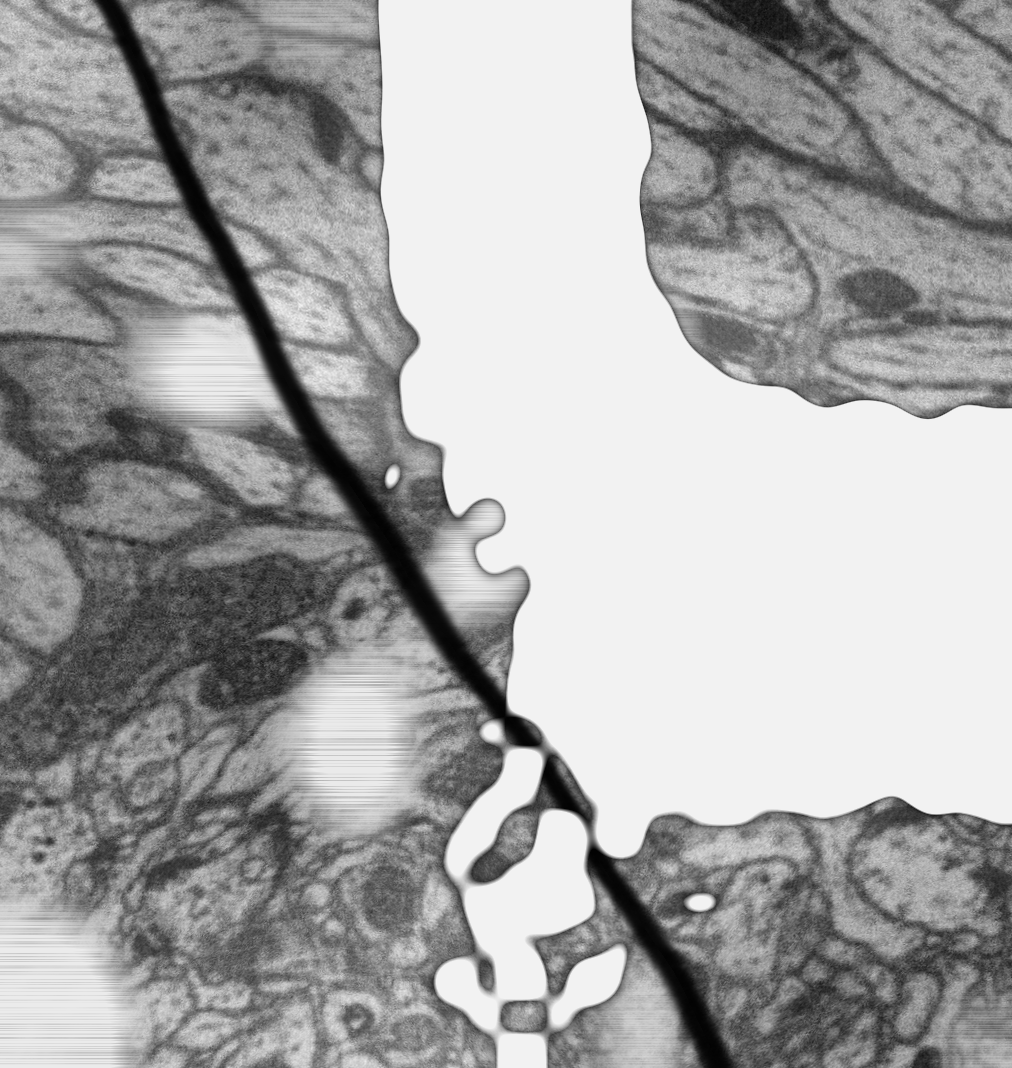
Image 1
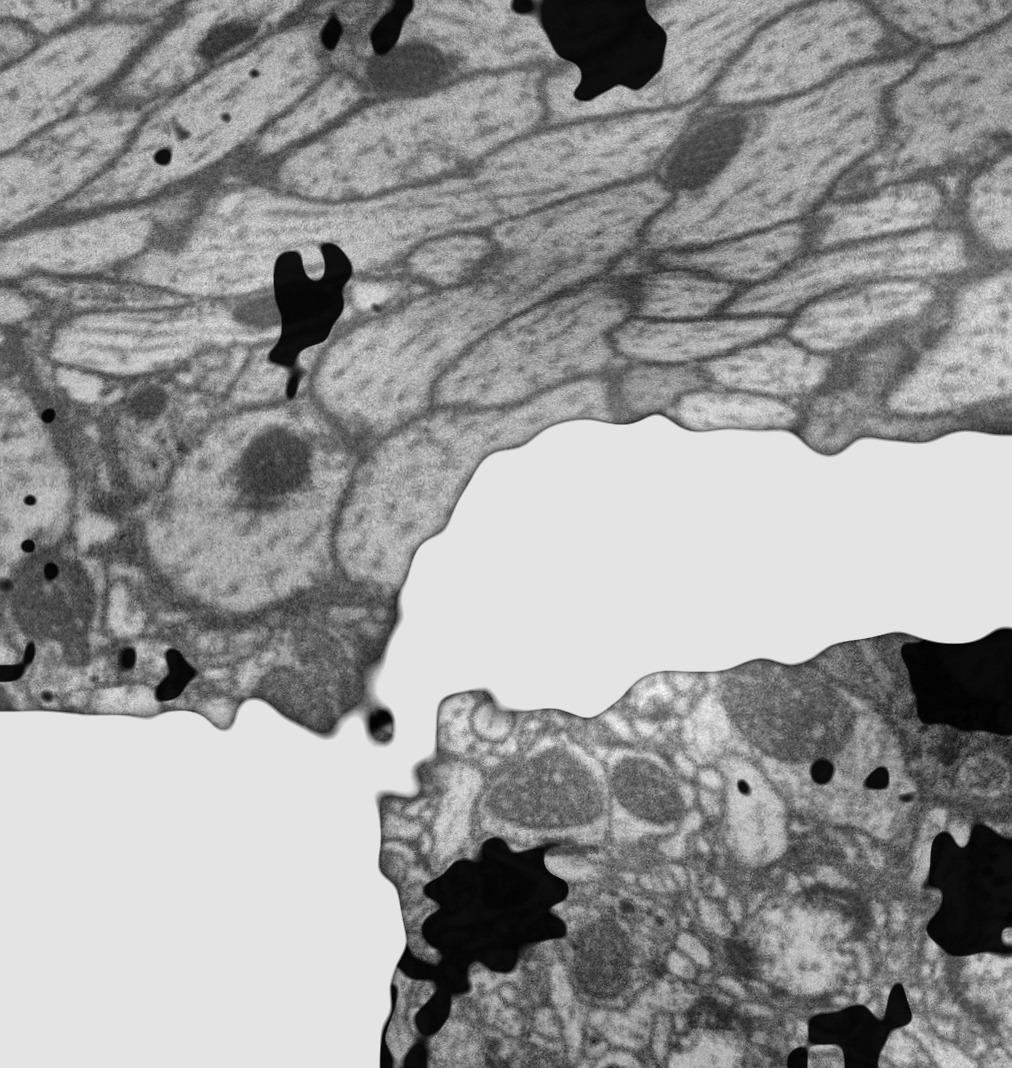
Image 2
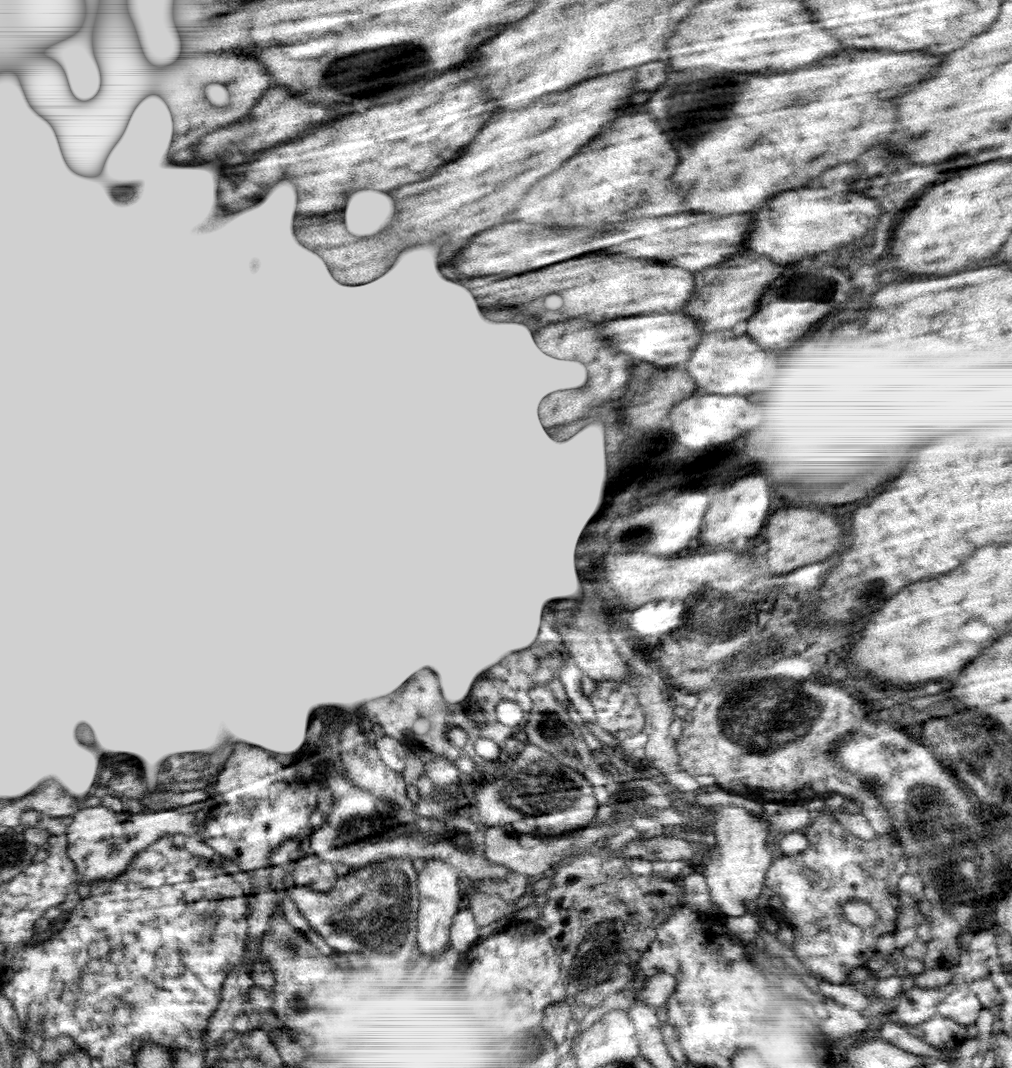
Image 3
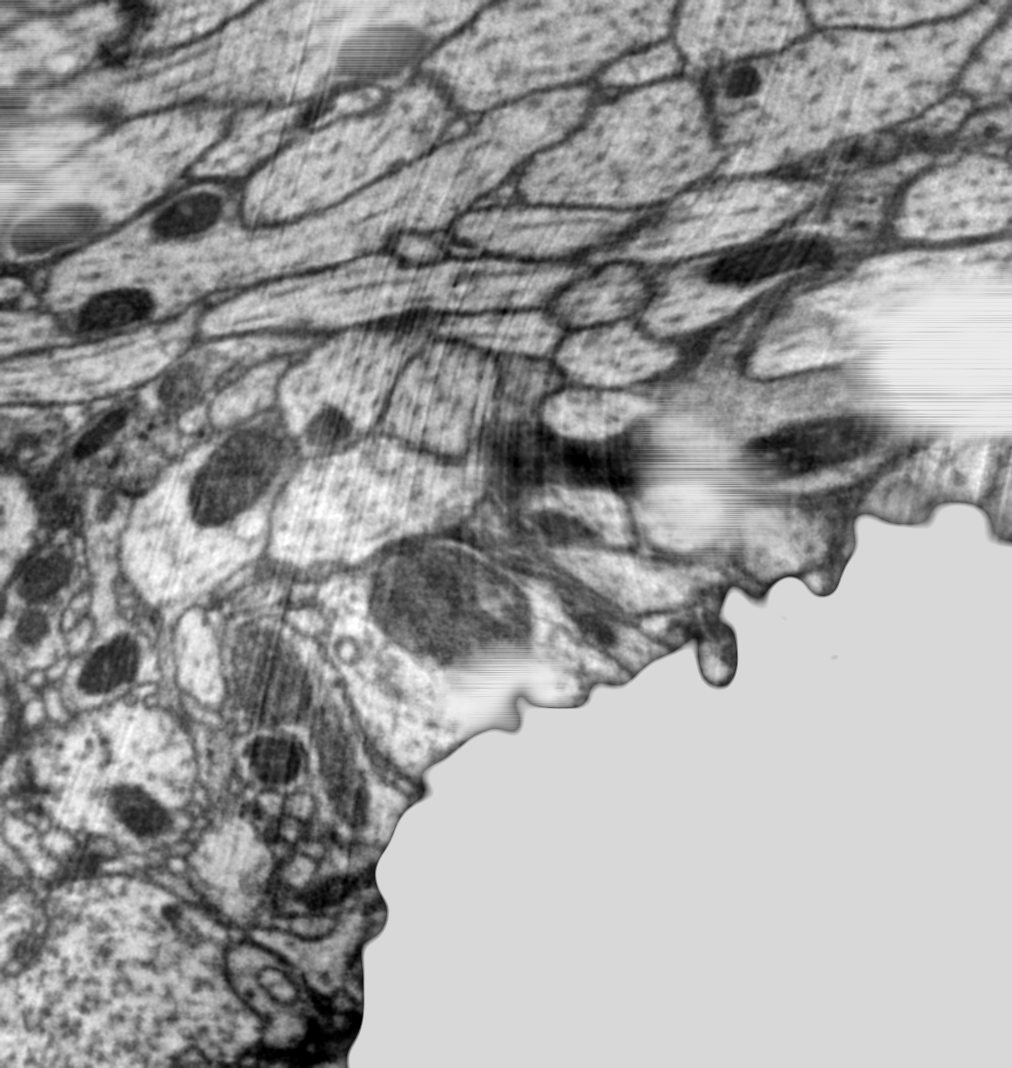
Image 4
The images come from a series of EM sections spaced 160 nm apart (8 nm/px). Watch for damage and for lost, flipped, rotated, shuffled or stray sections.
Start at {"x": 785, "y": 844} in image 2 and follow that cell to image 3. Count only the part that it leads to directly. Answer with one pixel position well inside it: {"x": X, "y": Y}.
{"x": 733, "y": 870}

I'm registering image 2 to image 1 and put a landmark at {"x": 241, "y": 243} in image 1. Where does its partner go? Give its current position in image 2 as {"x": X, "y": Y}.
{"x": 770, "y": 246}

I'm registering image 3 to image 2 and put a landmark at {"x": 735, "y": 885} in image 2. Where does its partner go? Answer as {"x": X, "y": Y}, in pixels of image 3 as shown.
{"x": 736, "y": 859}

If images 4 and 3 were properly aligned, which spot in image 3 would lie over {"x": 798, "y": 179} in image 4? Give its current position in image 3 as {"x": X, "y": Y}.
{"x": 792, "y": 199}

